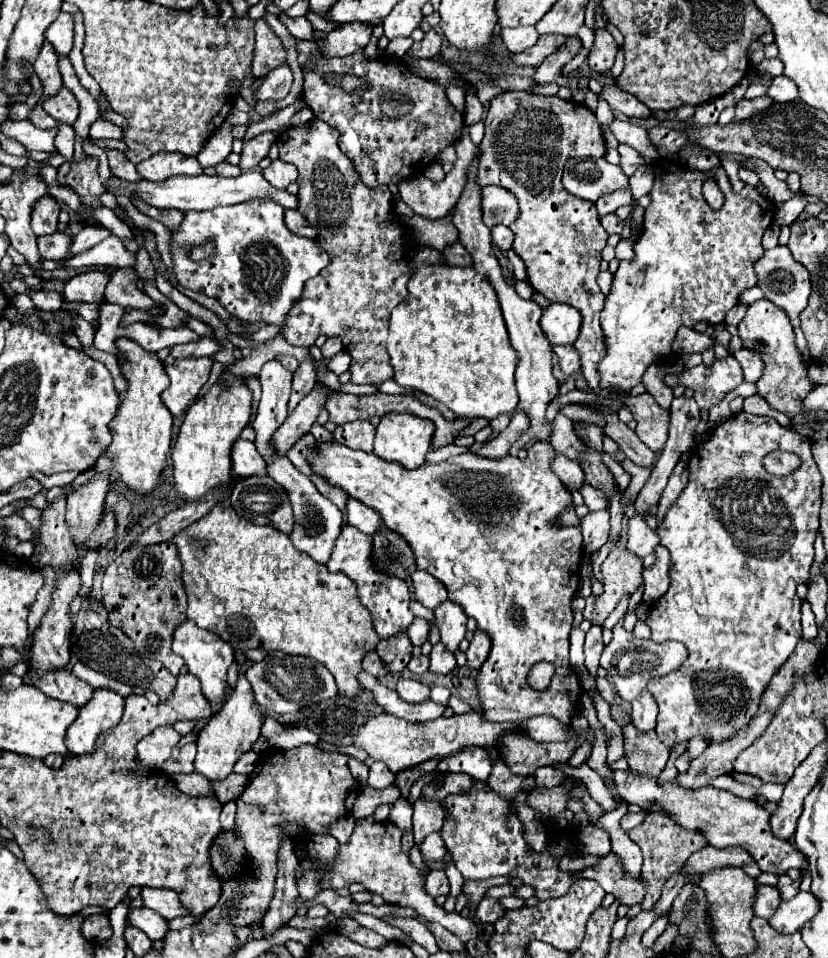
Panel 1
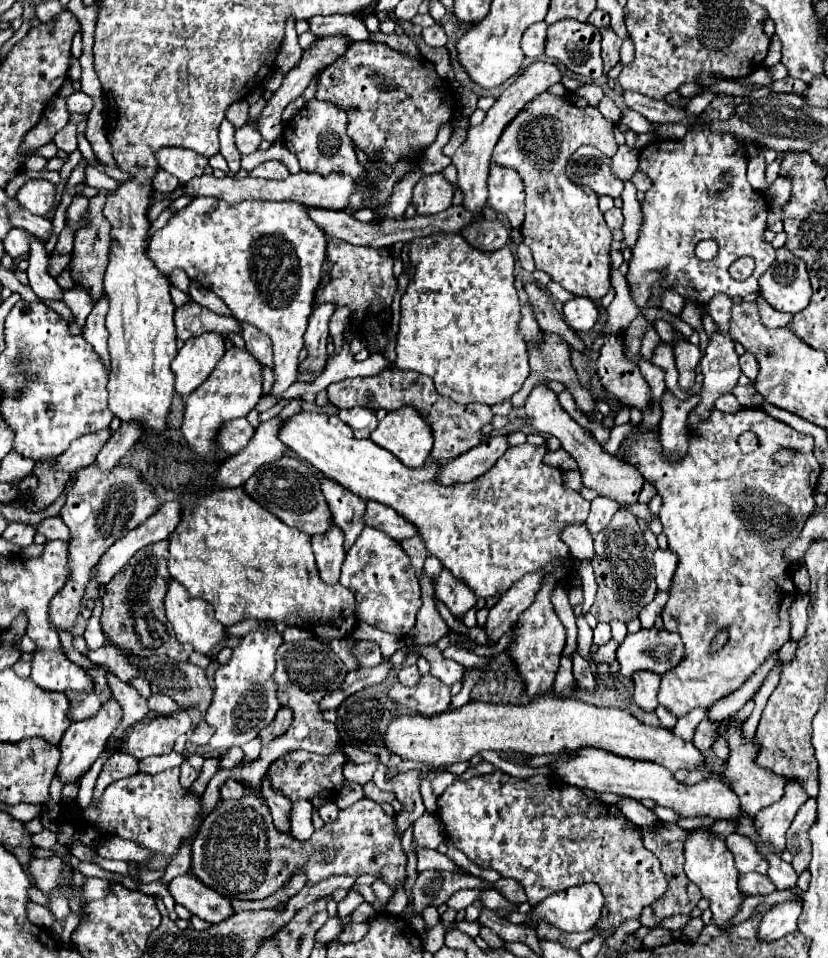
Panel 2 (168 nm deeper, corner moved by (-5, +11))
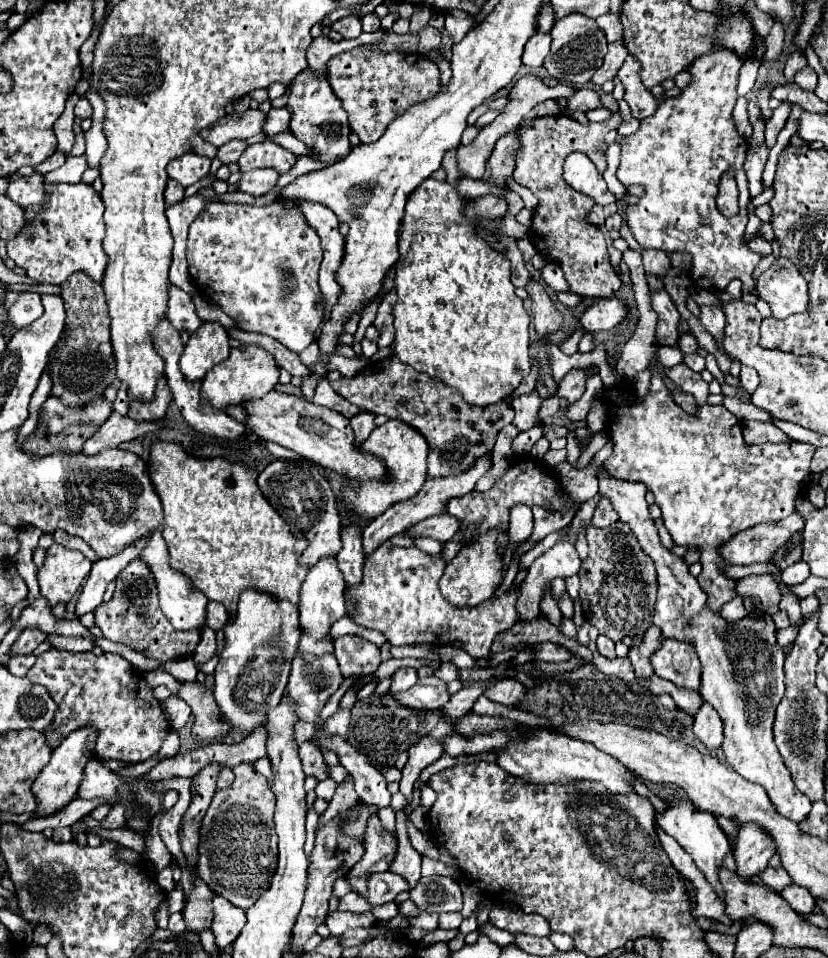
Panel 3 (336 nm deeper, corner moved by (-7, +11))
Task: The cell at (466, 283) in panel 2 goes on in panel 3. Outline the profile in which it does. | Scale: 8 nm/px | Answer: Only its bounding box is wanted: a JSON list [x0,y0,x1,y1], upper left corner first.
[394,180,530,406]

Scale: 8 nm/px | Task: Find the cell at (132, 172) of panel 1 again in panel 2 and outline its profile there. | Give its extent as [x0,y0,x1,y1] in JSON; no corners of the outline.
[154,168,180,192]

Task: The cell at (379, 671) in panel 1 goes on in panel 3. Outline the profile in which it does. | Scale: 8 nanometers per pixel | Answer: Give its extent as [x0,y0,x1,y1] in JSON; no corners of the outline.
[334,636,380,676]

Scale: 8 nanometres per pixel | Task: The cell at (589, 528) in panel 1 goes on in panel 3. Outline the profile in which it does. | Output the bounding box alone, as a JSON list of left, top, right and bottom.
[592,498,618,528]

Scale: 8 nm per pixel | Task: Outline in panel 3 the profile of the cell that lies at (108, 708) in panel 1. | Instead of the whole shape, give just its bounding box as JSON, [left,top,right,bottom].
[32,728,96,818]

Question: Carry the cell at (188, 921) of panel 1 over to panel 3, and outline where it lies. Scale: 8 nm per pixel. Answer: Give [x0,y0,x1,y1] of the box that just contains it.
[318,776,359,824]

